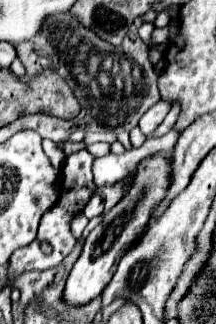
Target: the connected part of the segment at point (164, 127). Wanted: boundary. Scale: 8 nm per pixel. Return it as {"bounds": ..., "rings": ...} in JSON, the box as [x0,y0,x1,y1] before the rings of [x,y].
{"bounds":[151,106,179,136],"rings":[[[171,106],[171,112],[167,114],[167,118],[163,120],[163,124],[161,124],[151,136],[163,136],[163,134],[167,134],[167,132],[171,130],[171,126],[175,126],[175,118],[177,118],[177,114],[179,114],[179,106]]]}

